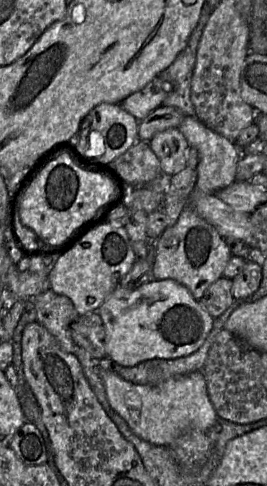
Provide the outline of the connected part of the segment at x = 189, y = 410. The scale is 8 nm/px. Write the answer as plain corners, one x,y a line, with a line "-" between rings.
100,368
100,376
110,406
125,420
134,434
151,444
169,446
181,435
190,431
207,432
219,421
209,399
203,371
150,385
134,384
107,369

